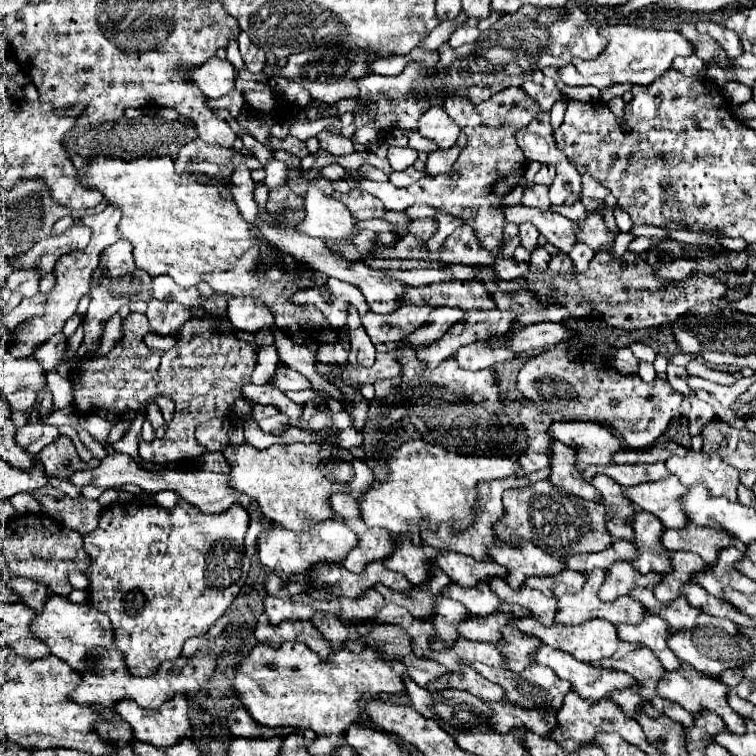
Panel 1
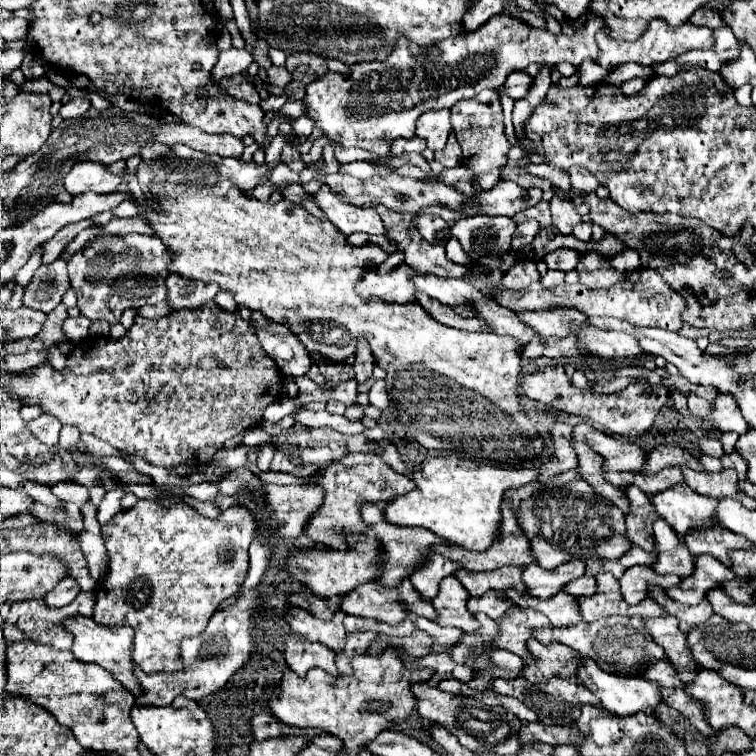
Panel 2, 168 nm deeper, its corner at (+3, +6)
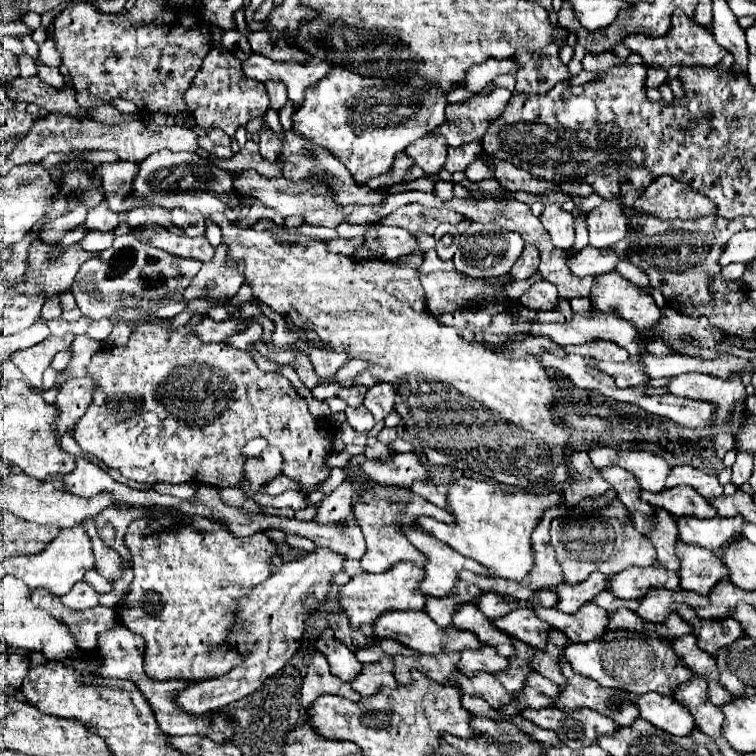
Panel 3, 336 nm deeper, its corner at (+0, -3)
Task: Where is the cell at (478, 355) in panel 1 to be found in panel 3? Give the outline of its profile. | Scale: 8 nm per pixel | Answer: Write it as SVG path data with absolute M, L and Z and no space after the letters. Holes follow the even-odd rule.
M631 356L625 362L603 362L603 360L595 360L595 366L601 372L609 374L619 388L631 388L631 386L643 384L643 382L649 382L649 378L643 376L643 368L641 368L641 364L637 362L635 356Z

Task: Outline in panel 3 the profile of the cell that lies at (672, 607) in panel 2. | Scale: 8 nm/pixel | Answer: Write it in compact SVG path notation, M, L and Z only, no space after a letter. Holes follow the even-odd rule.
M697 620L693 624L693 634L697 638L697 646L701 650L713 654L717 648L731 644L737 638L743 638L743 630L737 620Z

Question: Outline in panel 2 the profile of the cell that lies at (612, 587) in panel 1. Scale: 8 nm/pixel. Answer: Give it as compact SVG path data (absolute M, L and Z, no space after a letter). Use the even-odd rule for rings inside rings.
M630 567L622 579L620 579L620 587L622 587L622 597L628 605L636 605L644 599L648 599L648 587L656 583L656 573L652 567Z

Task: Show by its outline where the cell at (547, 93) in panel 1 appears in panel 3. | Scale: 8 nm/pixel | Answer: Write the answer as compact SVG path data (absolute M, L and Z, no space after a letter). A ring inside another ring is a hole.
M495 88L489 94L477 94L461 104L447 106L447 122L435 132L445 134L449 146L461 146L473 140L481 140L501 110L509 104L513 92L507 88Z

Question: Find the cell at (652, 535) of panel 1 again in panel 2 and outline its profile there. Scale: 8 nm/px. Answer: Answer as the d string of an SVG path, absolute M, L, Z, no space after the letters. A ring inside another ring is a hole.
M658 519L654 523L656 537L656 563L652 569L658 575L676 573L680 577L690 577L694 573L694 555L688 551L684 539L666 525L666 521Z

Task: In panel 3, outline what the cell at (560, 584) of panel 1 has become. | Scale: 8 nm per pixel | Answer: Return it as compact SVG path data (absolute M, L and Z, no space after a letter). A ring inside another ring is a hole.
M605 590L605 594L599 594L593 602L595 602L597 606L601 606L603 610L607 610L607 612L613 612L613 610L617 610L617 608L621 608L621 606L625 606L625 608L629 608L629 610L633 610L633 608L637 606L635 600L619 600L619 598L615 598L611 592L607 592L607 590Z

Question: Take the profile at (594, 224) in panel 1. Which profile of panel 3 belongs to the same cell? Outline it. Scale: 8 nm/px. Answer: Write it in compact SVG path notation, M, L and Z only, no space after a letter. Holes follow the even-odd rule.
M547 202L541 222L557 248L567 250L573 246L575 228L573 228L573 216L569 212L563 212L561 208L557 208L555 202Z

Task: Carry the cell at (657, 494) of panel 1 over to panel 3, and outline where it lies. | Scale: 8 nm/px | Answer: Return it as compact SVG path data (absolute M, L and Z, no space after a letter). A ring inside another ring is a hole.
M679 516L675 518L679 538L683 542L707 548L707 550L719 550L721 546L737 540L741 536L741 524L745 522L741 516L735 518L695 518L695 516Z

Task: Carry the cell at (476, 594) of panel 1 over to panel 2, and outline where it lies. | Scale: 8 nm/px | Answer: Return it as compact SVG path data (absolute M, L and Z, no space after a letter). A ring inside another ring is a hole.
M504 591L486 593L486 597L470 597L468 607L472 613L486 613L490 619L498 621L514 603L506 597Z

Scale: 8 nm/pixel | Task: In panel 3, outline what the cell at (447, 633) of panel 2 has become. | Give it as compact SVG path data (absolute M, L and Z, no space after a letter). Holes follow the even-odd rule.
M479 646L477 650L461 650L461 658L457 662L457 668L463 670L467 676L473 676L475 672L493 672L503 670L507 666L507 658L493 652L491 646Z

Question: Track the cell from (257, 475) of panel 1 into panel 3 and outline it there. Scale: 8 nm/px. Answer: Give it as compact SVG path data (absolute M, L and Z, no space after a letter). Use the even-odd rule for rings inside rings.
M371 484L367 488L367 496L361 496L353 504L353 516L367 542L367 552L359 560L365 572L385 572L397 562L413 562L417 566L425 564L425 556L419 554L419 550L413 548L413 544L401 534L399 528L401 524L413 524L419 516L431 516L441 522L453 522L453 516L445 508L427 502L425 498L417 496L413 490L399 486L383 486L383 484Z

